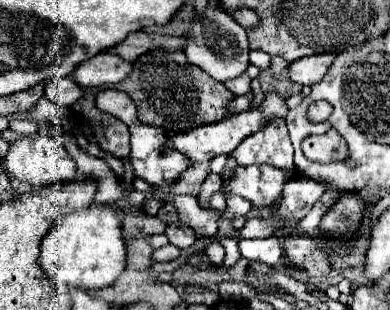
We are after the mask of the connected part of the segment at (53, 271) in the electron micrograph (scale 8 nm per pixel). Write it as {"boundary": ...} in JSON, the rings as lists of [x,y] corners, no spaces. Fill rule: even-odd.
{"boundary":[[[107,205],[79,209],[63,217],[41,241],[39,265],[61,289],[95,291],[111,287],[127,267],[127,251],[121,235],[121,221]]]}

